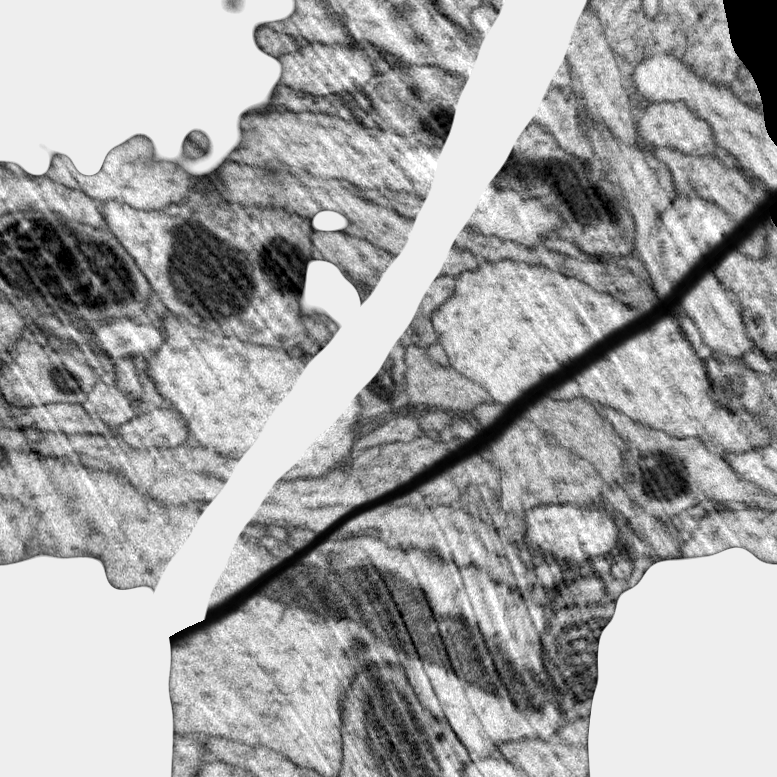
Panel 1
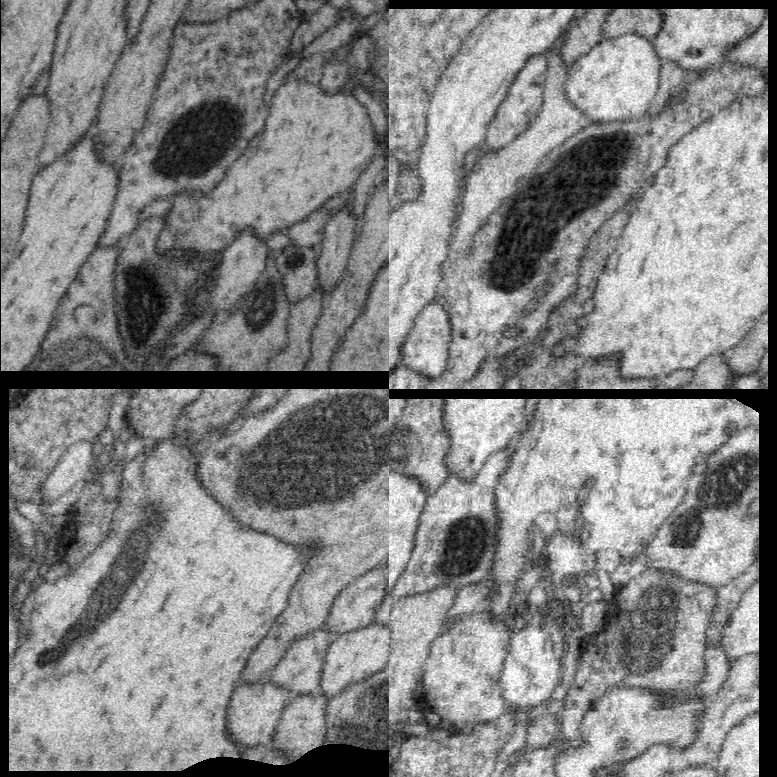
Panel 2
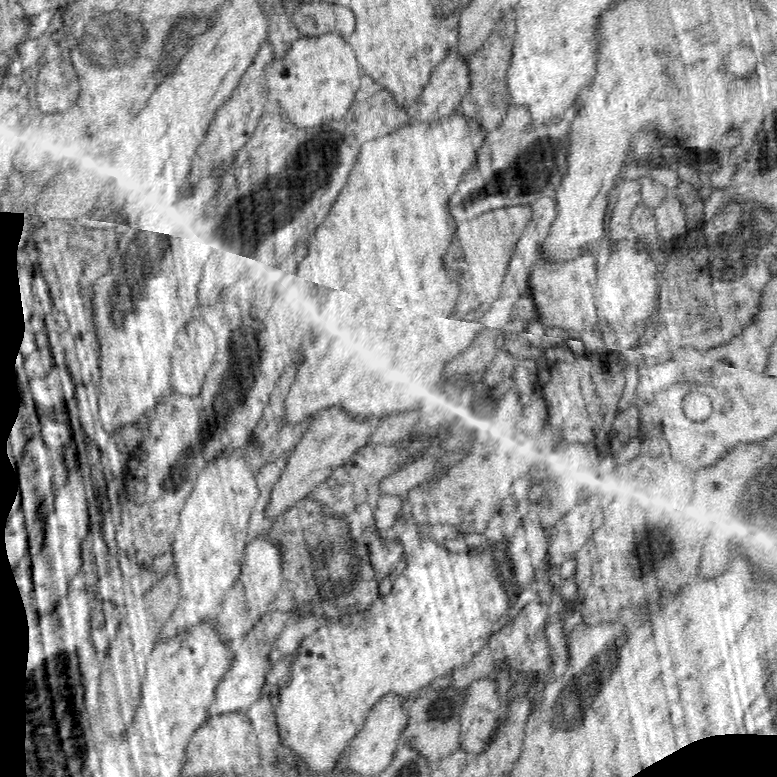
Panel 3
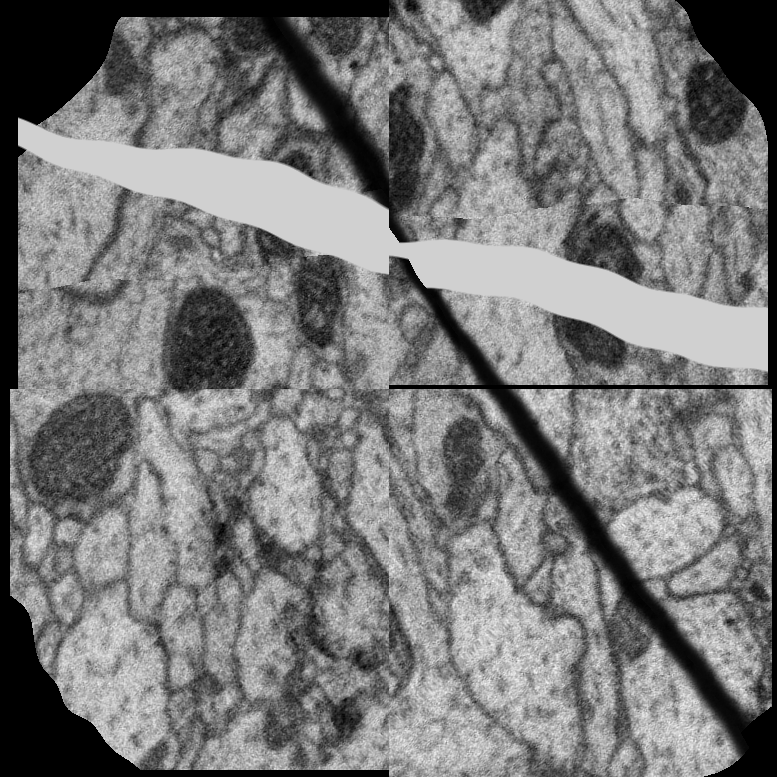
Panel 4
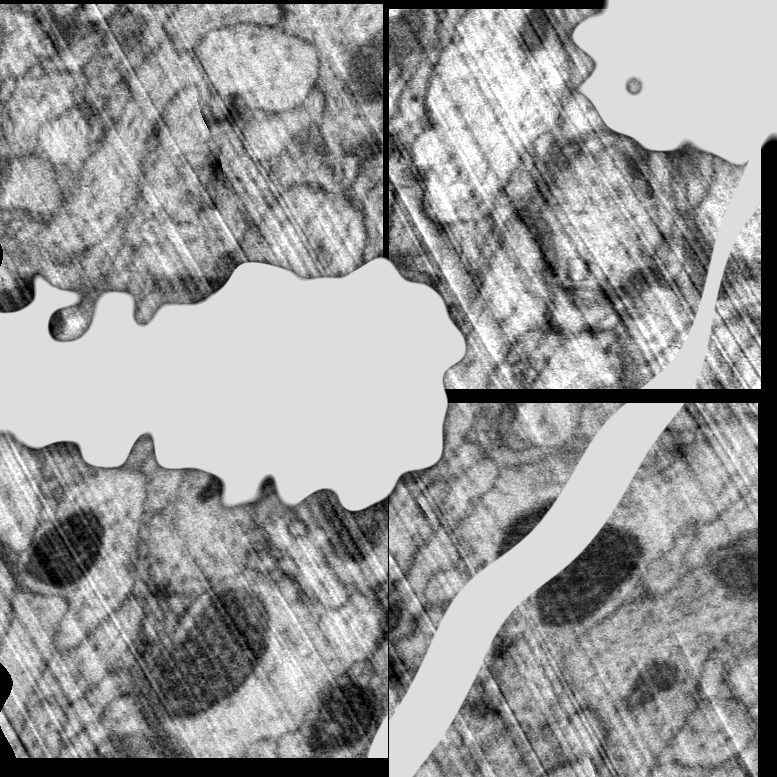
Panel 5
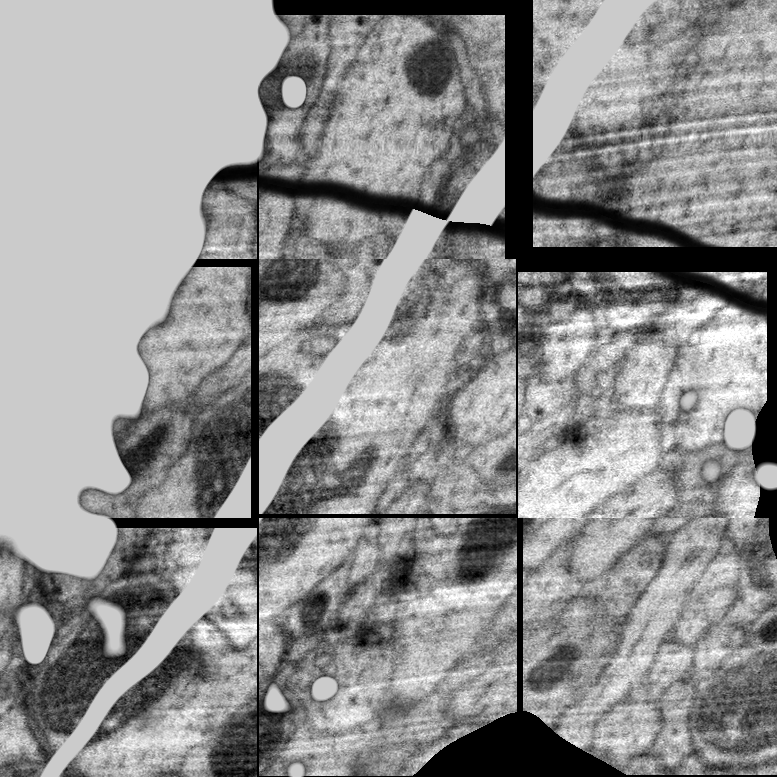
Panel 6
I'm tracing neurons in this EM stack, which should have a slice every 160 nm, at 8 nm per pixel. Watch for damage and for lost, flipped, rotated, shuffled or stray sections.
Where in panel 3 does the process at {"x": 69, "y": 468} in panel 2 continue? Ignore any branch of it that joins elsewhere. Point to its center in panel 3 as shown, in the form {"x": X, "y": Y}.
{"x": 571, "y": 533}

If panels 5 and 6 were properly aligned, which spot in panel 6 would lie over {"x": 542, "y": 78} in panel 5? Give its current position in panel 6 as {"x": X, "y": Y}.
{"x": 447, "y": 102}

